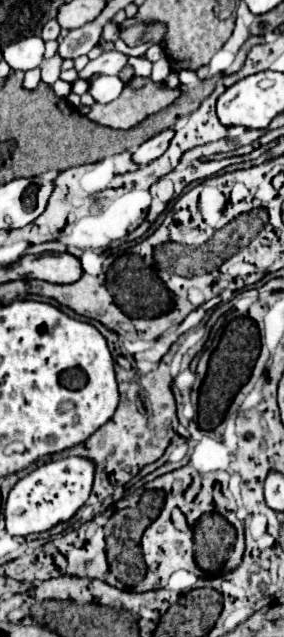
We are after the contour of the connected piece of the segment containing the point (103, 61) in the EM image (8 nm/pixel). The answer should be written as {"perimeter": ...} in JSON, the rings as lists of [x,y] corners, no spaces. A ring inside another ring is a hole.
{"perimeter":[[[116,50],[110,52],[102,52],[98,58],[90,60],[80,72],[78,78],[80,80],[90,80],[96,74],[118,74],[122,68],[126,66],[126,54],[120,54]]]}

